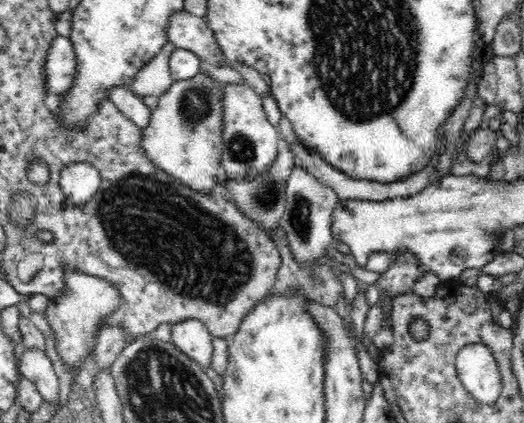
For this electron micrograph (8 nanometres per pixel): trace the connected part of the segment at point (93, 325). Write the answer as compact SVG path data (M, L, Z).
M68 271L65 274L68 292L63 297L49 300L45 319L55 332L55 344L67 366L78 367L83 361L90 359L94 336L100 327L100 320L116 310L120 304L120 293L106 281L80 271Z

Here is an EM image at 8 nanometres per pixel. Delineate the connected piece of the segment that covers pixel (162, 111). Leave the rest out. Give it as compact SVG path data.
M204 72L188 80L173 81L172 86L159 96L150 124L143 129L143 145L148 159L193 191L213 190L216 176L222 173L224 87L224 83Z

